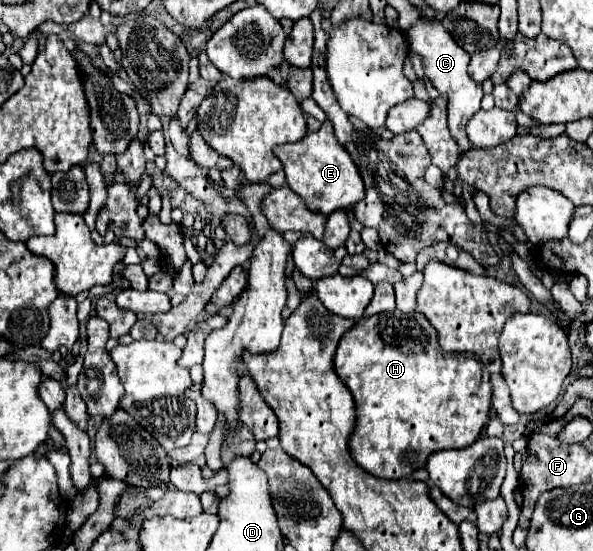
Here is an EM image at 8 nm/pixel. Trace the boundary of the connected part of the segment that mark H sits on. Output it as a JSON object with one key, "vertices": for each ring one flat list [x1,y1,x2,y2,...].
{"vertices":[[397,309,391,313,379,313,373,317,363,317,359,319,339,341,337,353,335,353,335,371,339,375,339,379,347,385,347,389,353,395,355,401,355,411,357,411,357,421,355,421,355,429,349,437,349,453,353,457,353,461,363,467,367,473,381,477,381,479,405,479,411,477,417,469,423,469,427,465,429,455,443,451,443,449,465,449,471,443,475,443,483,431,483,427,489,421,489,403,491,403,491,385,487,381,487,389,483,387,483,365,479,361,475,361,473,355,467,353,443,353,443,349,437,343,437,331,431,327,431,323,425,319,425,315,413,311,413,313,399,313]]}

